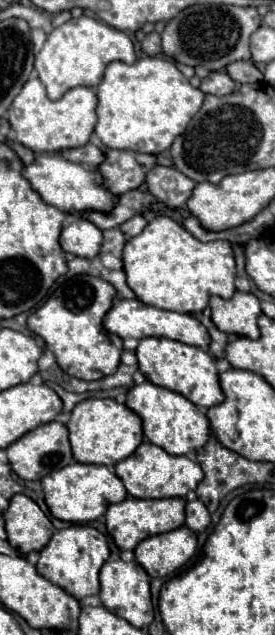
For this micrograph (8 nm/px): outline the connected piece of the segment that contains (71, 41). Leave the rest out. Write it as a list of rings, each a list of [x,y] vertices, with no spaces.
[[[80,16],[76,20],[74,18],[68,20],[66,24],[54,28],[48,34],[42,50],[36,56],[34,68],[40,76],[40,82],[46,86],[48,98],[58,100],[74,86],[96,88],[104,76],[104,68],[114,60],[120,60],[124,64],[134,64],[136,54],[132,40],[124,32],[110,28],[108,24],[98,22],[96,18]]]

